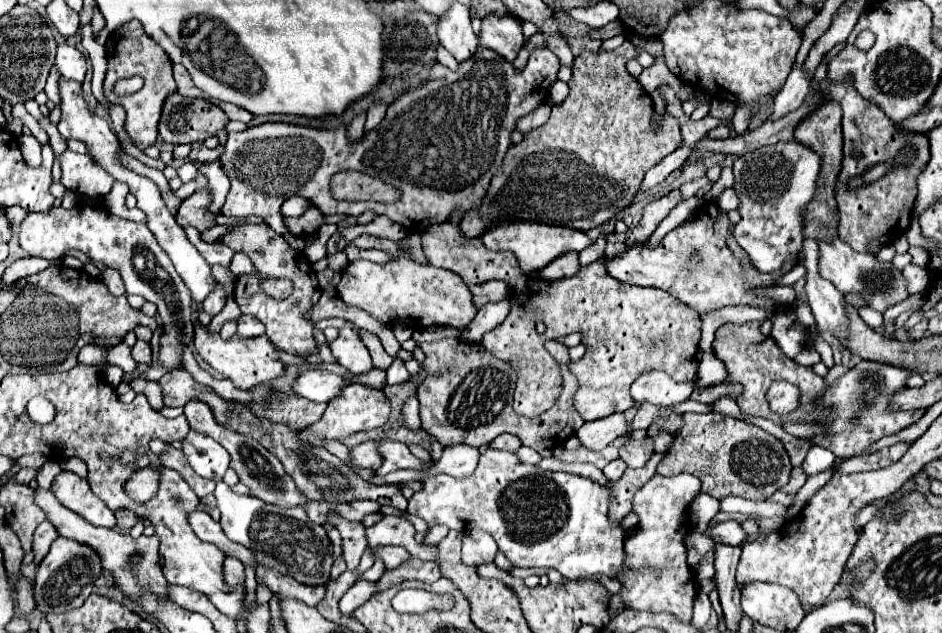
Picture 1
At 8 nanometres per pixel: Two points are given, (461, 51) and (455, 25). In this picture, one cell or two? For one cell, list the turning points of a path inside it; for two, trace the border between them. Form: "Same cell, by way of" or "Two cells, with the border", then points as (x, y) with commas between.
Same cell, by way of (457, 37)

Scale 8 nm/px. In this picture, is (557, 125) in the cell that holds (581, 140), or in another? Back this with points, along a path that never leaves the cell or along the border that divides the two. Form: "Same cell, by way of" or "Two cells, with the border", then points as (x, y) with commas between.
Same cell, by way of (568, 142)

